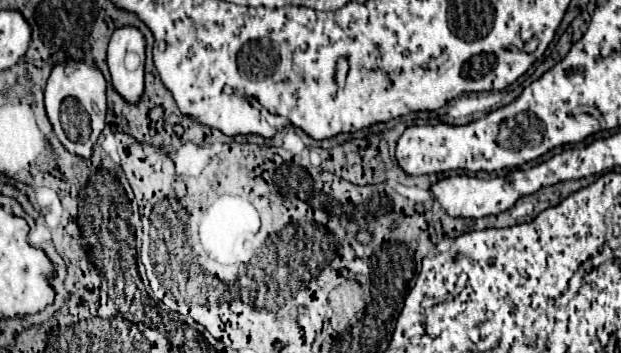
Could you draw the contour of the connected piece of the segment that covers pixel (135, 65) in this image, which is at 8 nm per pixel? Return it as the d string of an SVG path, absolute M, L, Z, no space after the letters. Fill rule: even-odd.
M119 28L113 32L107 66L115 92L127 102L137 104L143 92L143 62L145 62L145 40L137 28Z

